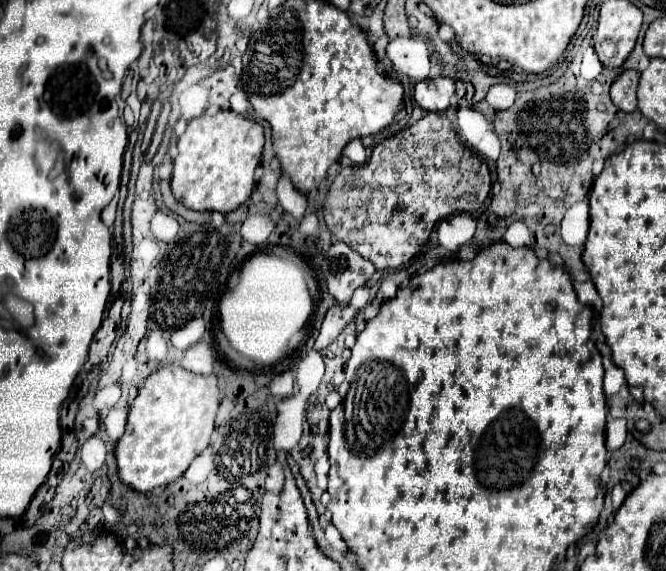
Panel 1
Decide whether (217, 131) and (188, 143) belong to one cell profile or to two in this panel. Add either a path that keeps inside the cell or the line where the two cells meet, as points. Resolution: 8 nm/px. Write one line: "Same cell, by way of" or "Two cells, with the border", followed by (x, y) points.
Same cell, by way of (199, 137)

